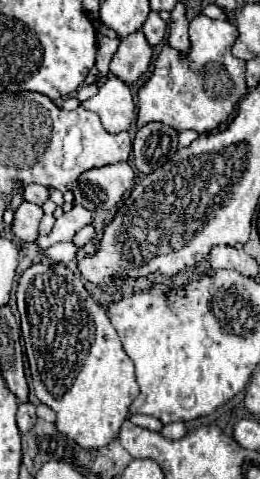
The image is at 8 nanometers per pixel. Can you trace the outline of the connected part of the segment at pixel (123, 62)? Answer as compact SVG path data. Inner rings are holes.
M135 31L121 41L117 53L109 63L109 71L123 83L133 85L149 69L151 57L153 57L153 49L145 41L145 35L141 31Z

